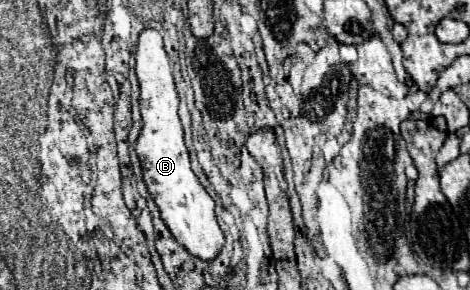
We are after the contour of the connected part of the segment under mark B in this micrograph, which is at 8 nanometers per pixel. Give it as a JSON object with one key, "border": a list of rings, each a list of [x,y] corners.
{"border":[[[145,28],[139,34],[137,52],[135,52],[135,74],[139,78],[141,96],[139,96],[139,110],[143,128],[135,142],[135,152],[141,160],[143,180],[147,192],[153,196],[155,204],[159,206],[161,218],[171,230],[173,238],[189,250],[189,254],[201,260],[213,260],[225,238],[215,220],[215,202],[199,184],[195,174],[189,166],[189,152],[183,142],[183,128],[177,116],[179,96],[175,92],[175,82],[171,74],[169,58],[163,50],[163,38],[157,30]]]}

